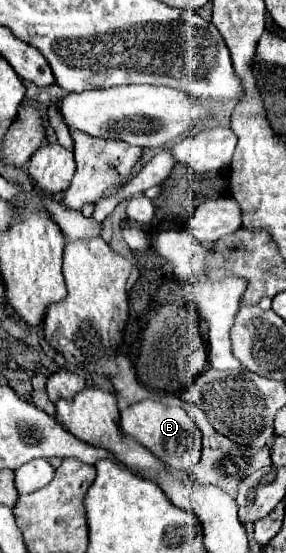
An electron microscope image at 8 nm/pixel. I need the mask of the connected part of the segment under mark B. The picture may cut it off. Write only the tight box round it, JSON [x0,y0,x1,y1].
[120,400,202,470]

